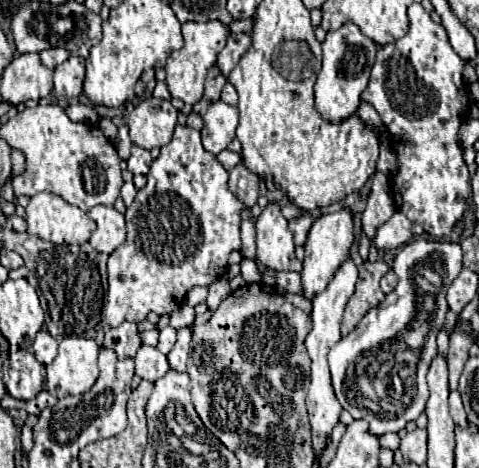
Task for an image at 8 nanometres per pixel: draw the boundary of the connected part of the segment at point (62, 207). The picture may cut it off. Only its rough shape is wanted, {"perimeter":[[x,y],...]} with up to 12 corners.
{"perimeter":[[50,193],[26,205],[30,235],[82,245],[94,231],[86,211]]}

